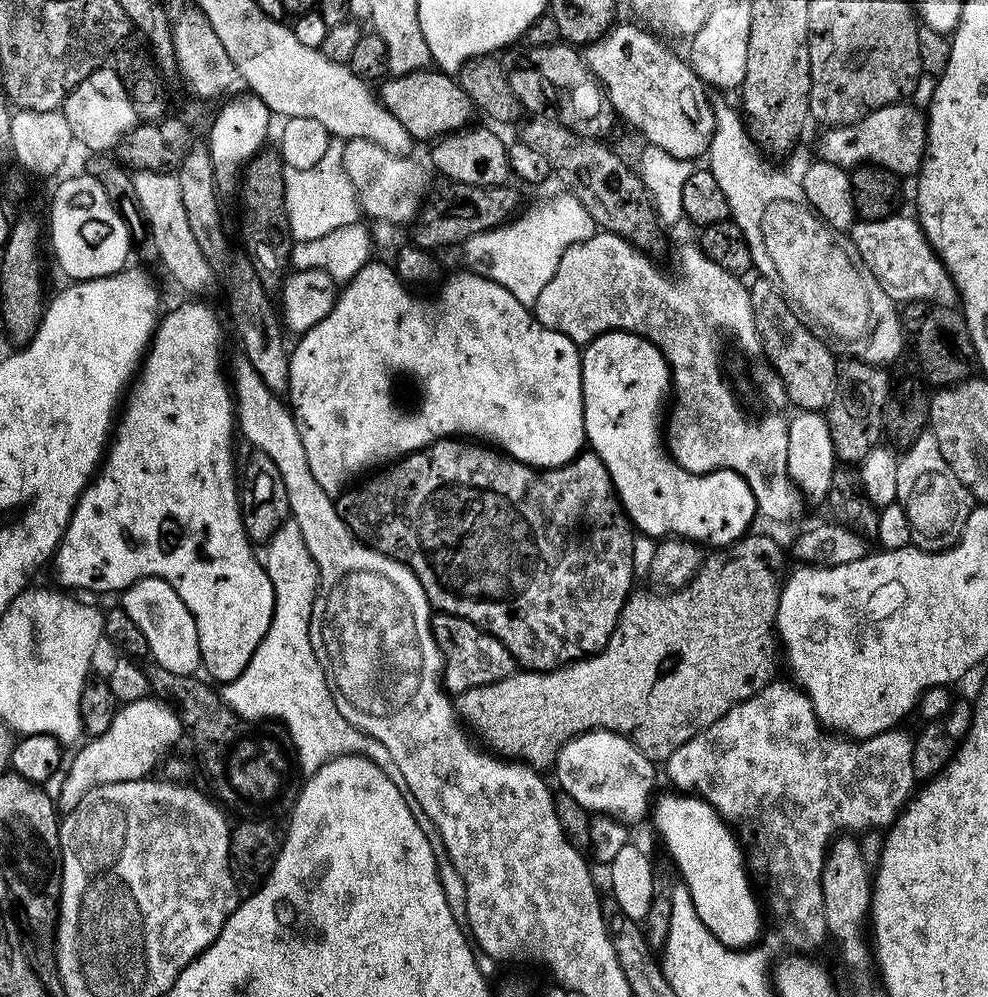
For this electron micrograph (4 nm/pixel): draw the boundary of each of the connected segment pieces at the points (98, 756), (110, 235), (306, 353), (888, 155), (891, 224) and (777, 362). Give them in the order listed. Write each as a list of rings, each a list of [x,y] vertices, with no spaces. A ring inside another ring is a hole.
[[[156,698],[125,704],[117,711],[114,722],[110,722],[110,730],[87,741],[89,744],[73,758],[68,777],[60,788],[58,804],[61,809],[73,808],[91,788],[123,780],[142,780],[151,773],[148,771],[155,766],[156,756],[162,755],[172,744],[171,734],[160,728],[159,720],[164,716],[160,707],[161,701]]]
[[[81,174],[64,180],[52,196],[52,248],[56,251],[56,260],[66,275],[73,281],[93,280],[99,276],[109,276],[119,272],[129,263],[128,236],[130,229],[116,210],[115,203],[108,197],[108,190],[93,176]]]
[[[369,262],[354,274],[352,280],[339,289],[336,304],[310,331],[303,333],[300,340],[290,352],[290,382],[287,399],[290,411],[296,417],[296,425],[302,438],[302,446],[306,446],[306,459],[310,462],[310,474],[314,474],[318,486],[330,494],[340,494],[357,479],[359,472],[367,473],[371,464],[384,466],[397,458],[403,458],[410,452],[427,448],[436,440],[445,438],[479,438],[499,451],[509,455],[513,460],[529,464],[531,468],[562,468],[575,460],[586,448],[584,435],[584,399],[582,398],[582,374],[580,373],[581,349],[564,332],[555,332],[542,322],[538,322],[530,311],[529,305],[518,302],[510,290],[498,286],[498,282],[487,280],[485,276],[471,270],[456,272],[440,288],[440,293],[433,300],[423,300],[411,292],[409,285],[396,275],[395,267]],[[392,372],[412,372],[416,380],[420,380],[420,388],[424,388],[424,401],[417,412],[400,412],[396,404],[392,404],[390,382]]]
[[[901,102],[879,107],[866,118],[846,127],[825,129],[820,140],[819,157],[840,168],[852,169],[861,164],[880,164],[901,178],[915,177],[924,164],[924,151],[928,145],[928,117],[912,105]]]
[[[898,212],[886,219],[858,220],[852,225],[850,235],[862,254],[864,264],[870,266],[887,296],[898,304],[912,300],[955,307],[959,292],[952,276],[933,250],[919,221],[901,214]]]
[[[756,278],[756,281],[751,281],[748,293],[763,355],[768,355],[767,363],[782,378],[787,399],[792,399],[800,410],[827,409],[836,393],[838,360],[832,349],[802,322],[798,322],[798,318],[794,318],[775,284]]]

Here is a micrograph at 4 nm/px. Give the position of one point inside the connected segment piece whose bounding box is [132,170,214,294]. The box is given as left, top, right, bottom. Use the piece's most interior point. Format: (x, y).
(159, 192)

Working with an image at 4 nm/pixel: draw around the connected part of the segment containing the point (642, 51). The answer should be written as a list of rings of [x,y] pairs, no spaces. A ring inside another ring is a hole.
[[[617,22],[606,35],[587,45],[582,52],[584,62],[604,85],[615,113],[629,120],[648,139],[651,147],[666,150],[683,160],[695,161],[696,156],[703,157],[707,153],[712,141],[716,125],[713,101],[708,101],[701,77],[683,55],[675,56],[659,35],[649,32],[639,23],[631,23]]]

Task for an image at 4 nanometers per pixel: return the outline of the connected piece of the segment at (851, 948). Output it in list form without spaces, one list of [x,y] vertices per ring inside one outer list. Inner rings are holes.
[[[840,836],[832,840],[824,857],[823,870],[821,872],[821,890],[823,892],[823,908],[825,910],[825,922],[827,933],[836,938],[843,962],[856,974],[868,964],[868,950],[864,941],[860,940],[862,924],[866,922],[871,909],[872,880],[868,866],[863,862],[859,843],[850,836]]]

